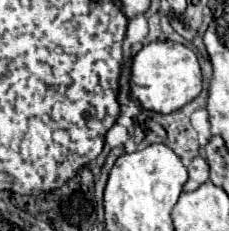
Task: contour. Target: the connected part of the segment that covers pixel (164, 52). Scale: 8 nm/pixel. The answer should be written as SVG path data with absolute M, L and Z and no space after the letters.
M174 41L146 43L132 59L130 67L130 99L142 109L156 113L172 113L190 103L202 91L200 63L192 49Z

